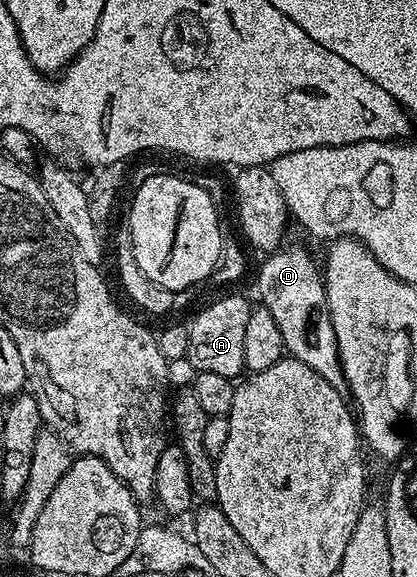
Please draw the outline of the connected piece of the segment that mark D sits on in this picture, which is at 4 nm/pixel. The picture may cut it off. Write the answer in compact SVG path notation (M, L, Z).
M280 246L279 250L270 252L264 258L267 260L259 267L259 295L263 298L260 299L262 306L267 307L269 313L273 313L273 321L277 321L277 326L281 328L284 352L290 358L301 361L301 365L309 365L309 369L313 369L313 373L325 377L325 381L329 381L329 385L333 385L333 389L337 389L341 393L346 392L347 381L337 349L337 333L333 333L327 289L320 264L319 267L315 264L314 257L305 248L287 246Z

